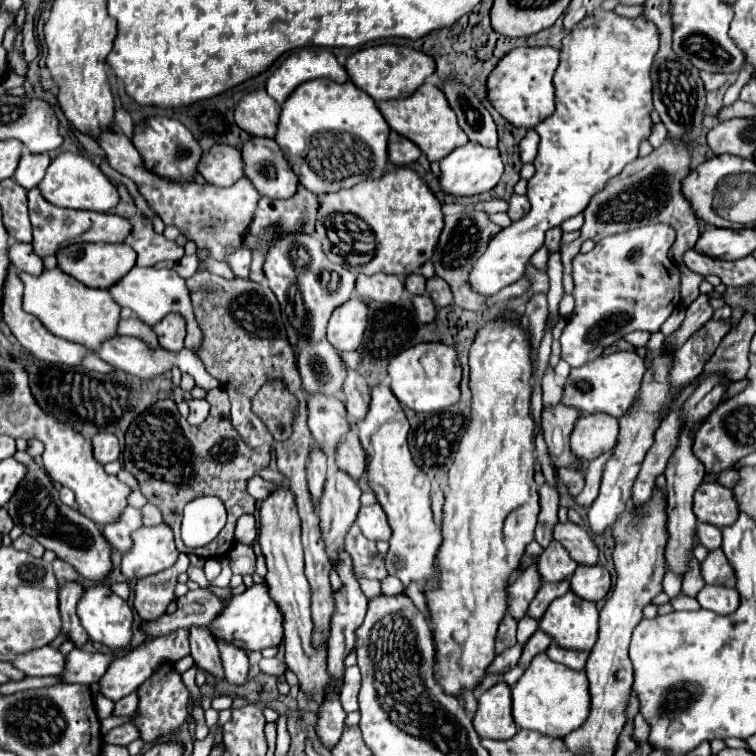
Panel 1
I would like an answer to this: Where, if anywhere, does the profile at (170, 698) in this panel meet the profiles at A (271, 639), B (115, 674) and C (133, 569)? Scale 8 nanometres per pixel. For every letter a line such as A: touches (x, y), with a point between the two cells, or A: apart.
A: apart
B: touches (151, 674)
C: apart

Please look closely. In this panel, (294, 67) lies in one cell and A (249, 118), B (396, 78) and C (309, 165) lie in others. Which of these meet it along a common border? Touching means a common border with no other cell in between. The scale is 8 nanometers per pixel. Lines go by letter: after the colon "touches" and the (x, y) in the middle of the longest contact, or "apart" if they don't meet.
A: touches (272, 97)
B: touches (347, 72)
C: touches (311, 80)

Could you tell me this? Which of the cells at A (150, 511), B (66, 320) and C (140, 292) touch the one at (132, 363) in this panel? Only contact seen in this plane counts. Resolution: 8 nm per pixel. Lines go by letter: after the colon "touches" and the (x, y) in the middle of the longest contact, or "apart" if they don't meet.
A: apart
B: touches (105, 342)
C: touches (190, 349)

